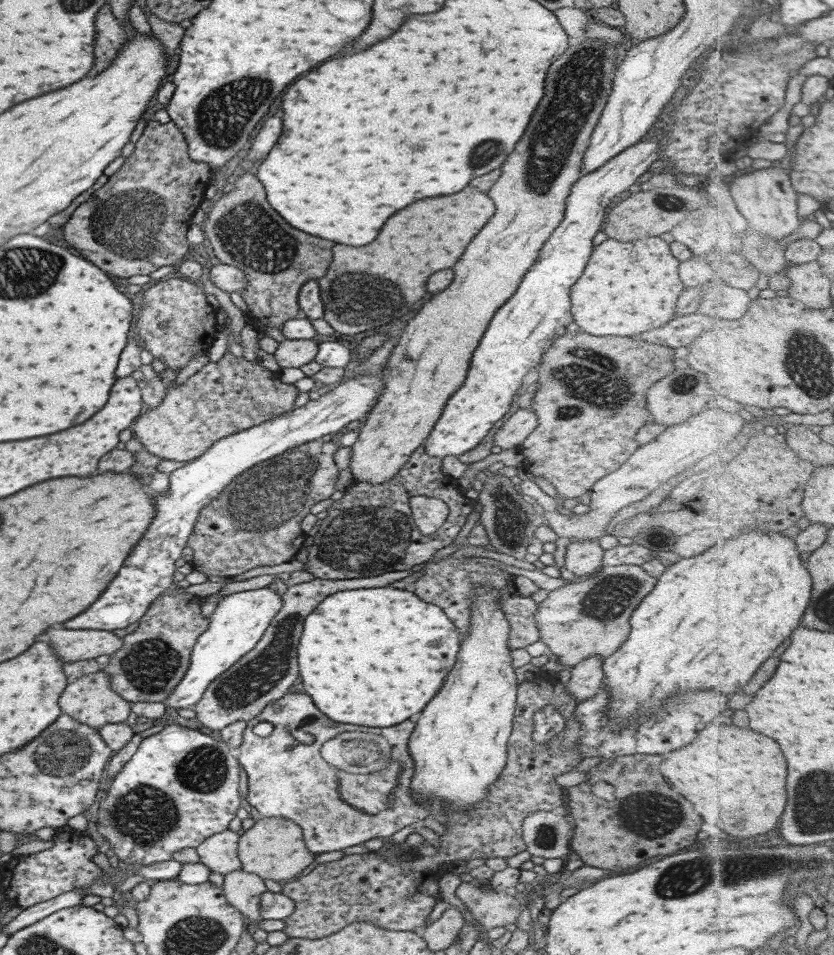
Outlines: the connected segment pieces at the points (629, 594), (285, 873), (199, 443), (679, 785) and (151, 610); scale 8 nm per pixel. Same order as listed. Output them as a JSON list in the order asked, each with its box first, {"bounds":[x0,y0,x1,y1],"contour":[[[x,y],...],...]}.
[{"bounds":[534,566,656,666],"contour":[[[601,566],[589,577],[575,579],[557,590],[549,591],[546,598],[538,603],[534,612],[538,638],[545,644],[546,650],[557,656],[557,662],[565,666],[575,666],[577,662],[589,656],[599,656],[602,661],[609,654],[613,654],[627,638],[631,611],[649,594],[655,583],[656,578],[649,576],[640,566]]]},{"bounds":[237,817,314,880],"contour":[[[267,817],[254,822],[251,828],[244,830],[237,838],[237,858],[241,870],[253,873],[264,880],[291,880],[310,862],[314,853],[307,850],[303,842],[302,830],[292,821]]]},{"bounds":[129,347,298,462],"contour":[[[233,347],[226,350],[216,362],[208,362],[200,370],[186,378],[182,384],[165,390],[161,402],[144,411],[129,427],[132,436],[143,448],[163,460],[187,462],[201,456],[215,440],[233,433],[261,424],[274,416],[290,411],[297,398],[298,390],[293,384],[279,380],[279,372],[271,372],[257,364],[257,361],[246,361]]]},{"bounds":[658,726,787,836],"contour":[[[709,726],[695,736],[695,742],[669,752],[658,768],[675,792],[691,804],[695,802],[697,816],[705,824],[713,824],[713,828],[725,824],[733,836],[767,834],[777,826],[787,806],[787,760],[773,738],[749,728]]]},{"bounds":[102,586,208,702],"contour":[[[169,586],[163,591],[145,611],[145,614],[137,621],[135,630],[121,637],[123,642],[121,648],[109,656],[109,661],[102,667],[102,672],[108,677],[109,689],[115,692],[126,702],[163,702],[173,688],[182,680],[189,666],[189,658],[199,636],[207,624],[208,617],[201,615],[200,599],[185,592],[173,592],[175,586]]]}]

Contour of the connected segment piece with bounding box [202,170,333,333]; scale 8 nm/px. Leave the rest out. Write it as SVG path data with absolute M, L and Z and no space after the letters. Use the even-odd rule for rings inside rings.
M251 170L237 176L234 188L215 203L203 220L204 238L209 240L221 264L236 267L245 274L247 285L240 297L249 308L251 326L259 325L262 333L268 327L281 330L285 320L297 316L297 294L307 280L325 276L331 262L331 242L293 230L265 202L265 190Z

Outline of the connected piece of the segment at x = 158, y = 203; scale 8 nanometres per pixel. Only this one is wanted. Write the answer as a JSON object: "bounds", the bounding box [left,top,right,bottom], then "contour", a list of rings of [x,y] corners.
{"bounds":[58,120,210,278],"contour":[[[155,120],[149,121],[145,124],[142,134],[134,143],[132,153],[124,159],[119,170],[109,176],[108,180],[97,190],[97,192],[70,214],[70,218],[58,231],[59,237],[65,238],[65,242],[67,242],[65,245],[71,244],[75,250],[81,252],[83,258],[87,258],[89,262],[93,262],[97,268],[101,268],[103,272],[109,272],[109,274],[113,274],[113,276],[119,278],[129,278],[129,276],[135,276],[135,274],[148,275],[150,272],[153,272],[153,270],[157,270],[160,266],[176,266],[183,258],[188,257],[189,241],[185,238],[186,231],[192,224],[190,221],[192,220],[193,214],[199,208],[200,203],[205,199],[204,191],[209,185],[209,172],[210,168],[207,164],[189,160],[188,146],[186,145],[184,136],[173,122],[169,121],[165,124],[160,124]]]}

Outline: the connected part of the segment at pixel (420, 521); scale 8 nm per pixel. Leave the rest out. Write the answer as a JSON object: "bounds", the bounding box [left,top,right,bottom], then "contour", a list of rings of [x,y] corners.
{"bounds":[408,496,448,536],"contour":[[[413,496],[408,505],[418,532],[422,536],[434,534],[448,518],[448,506],[437,498]]]}

